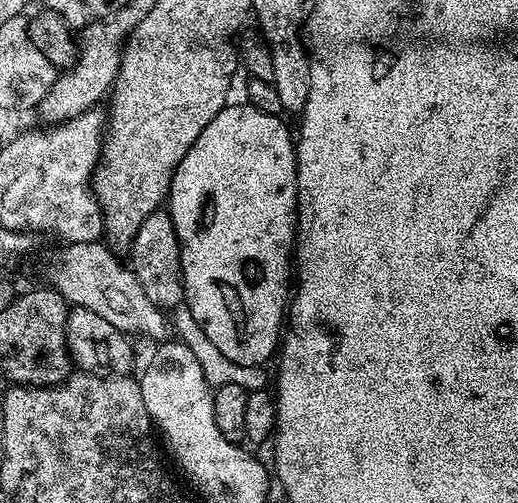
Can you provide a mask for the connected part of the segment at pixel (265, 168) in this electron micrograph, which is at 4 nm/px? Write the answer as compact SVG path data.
M250 104L223 107L193 148L177 164L171 181L169 213L181 248L185 305L217 349L229 360L263 366L276 357L285 330L285 315L293 294L293 251L297 233L295 142L278 114L266 114Z

